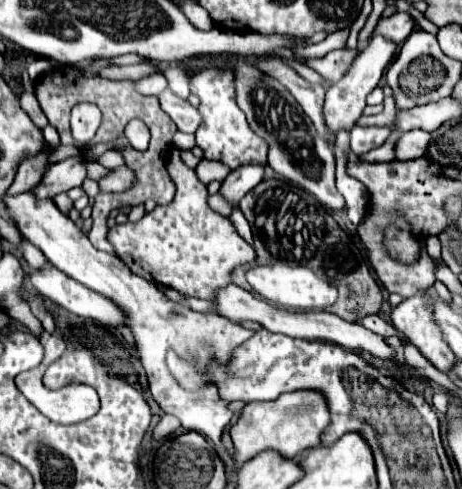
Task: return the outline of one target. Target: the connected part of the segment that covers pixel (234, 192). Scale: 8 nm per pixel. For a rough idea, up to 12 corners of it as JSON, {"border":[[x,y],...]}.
{"border":[[264,165],[234,169],[222,183],[220,195],[238,203],[264,179]]}

